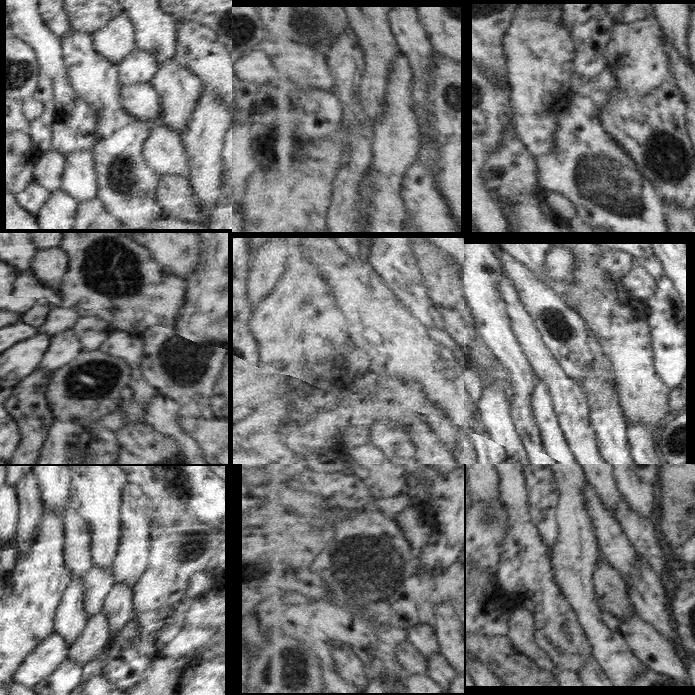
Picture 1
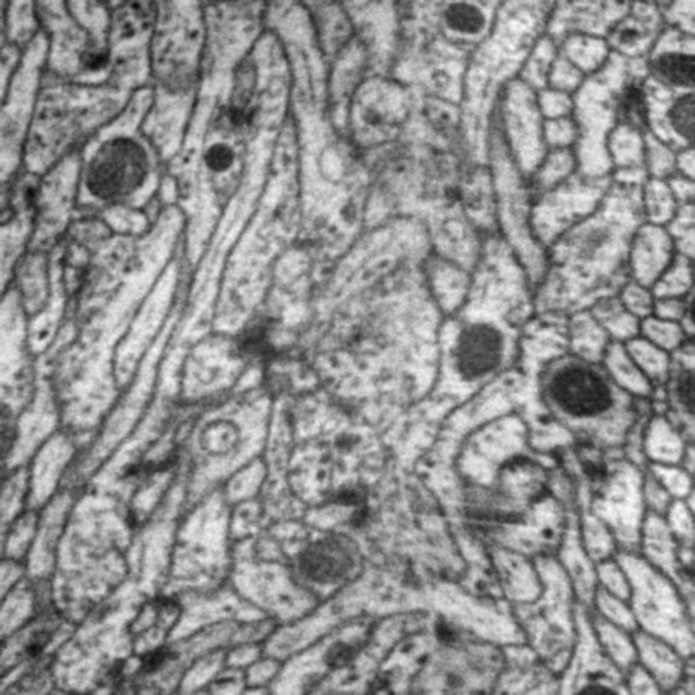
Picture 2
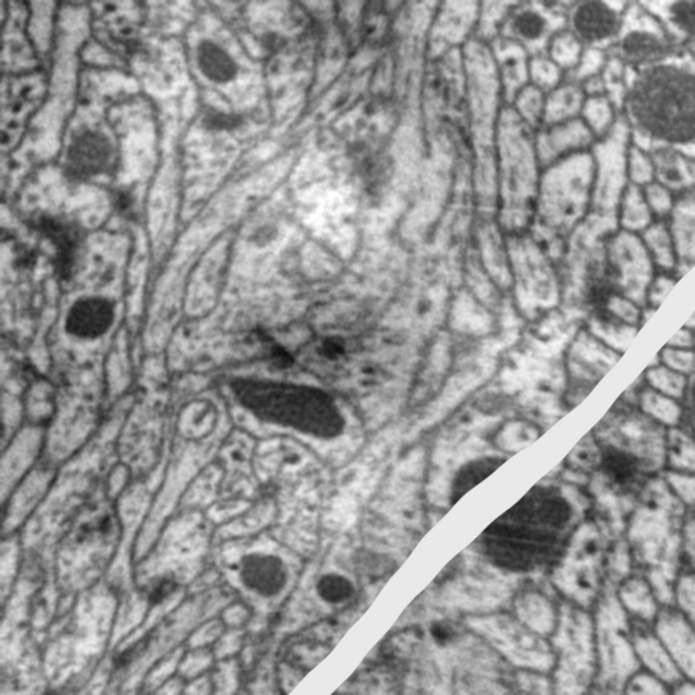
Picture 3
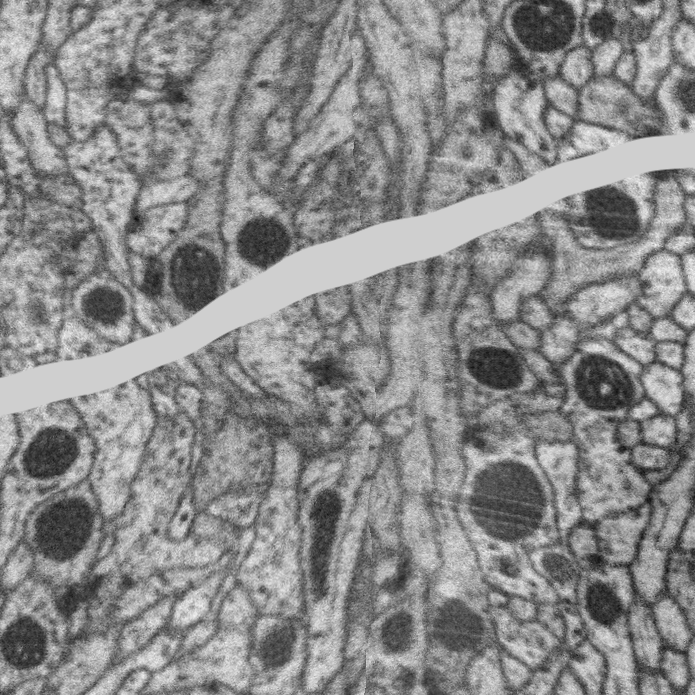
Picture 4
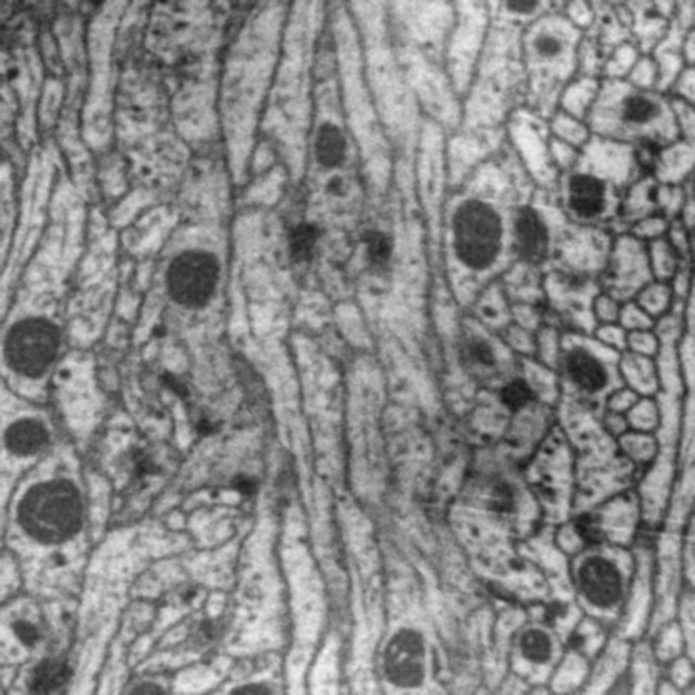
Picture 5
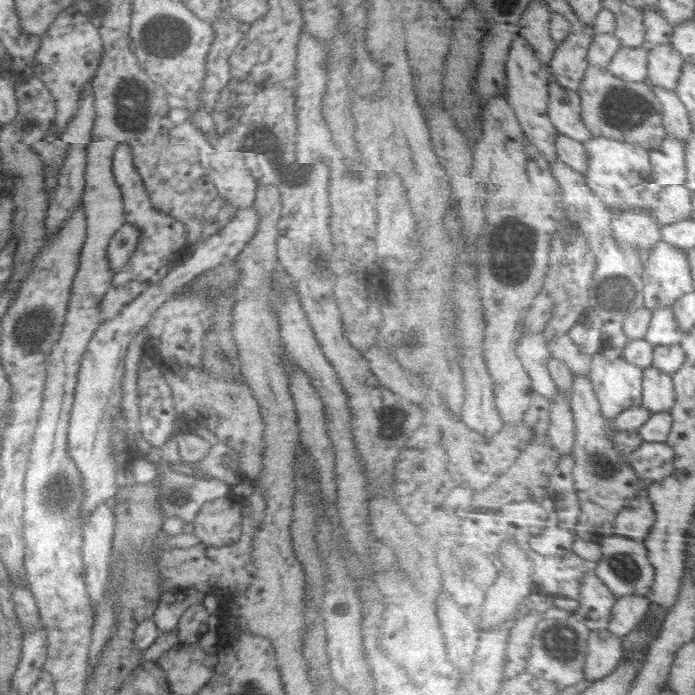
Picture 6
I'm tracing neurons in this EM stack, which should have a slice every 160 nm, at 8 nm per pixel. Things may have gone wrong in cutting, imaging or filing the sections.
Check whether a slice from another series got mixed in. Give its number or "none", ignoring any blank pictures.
none

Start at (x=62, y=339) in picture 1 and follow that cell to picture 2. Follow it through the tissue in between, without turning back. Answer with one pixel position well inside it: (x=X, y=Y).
(x=624, y=370)

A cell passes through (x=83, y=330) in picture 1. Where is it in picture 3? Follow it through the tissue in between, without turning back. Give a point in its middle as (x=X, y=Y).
(x=594, y=362)

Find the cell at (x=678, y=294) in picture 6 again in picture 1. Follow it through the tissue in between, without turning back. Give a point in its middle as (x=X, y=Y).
(x=46, y=265)

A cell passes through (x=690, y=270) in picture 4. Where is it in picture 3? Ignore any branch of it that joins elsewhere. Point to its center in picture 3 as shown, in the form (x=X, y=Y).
(x=659, y=240)

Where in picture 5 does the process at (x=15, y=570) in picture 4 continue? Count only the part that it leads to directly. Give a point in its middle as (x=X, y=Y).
(x=3, y=582)

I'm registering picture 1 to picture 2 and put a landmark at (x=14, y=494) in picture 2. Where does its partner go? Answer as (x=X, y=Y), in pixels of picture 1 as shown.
(x=654, y=477)

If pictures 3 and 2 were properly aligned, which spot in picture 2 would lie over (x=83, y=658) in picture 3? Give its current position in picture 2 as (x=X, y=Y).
(x=94, y=668)

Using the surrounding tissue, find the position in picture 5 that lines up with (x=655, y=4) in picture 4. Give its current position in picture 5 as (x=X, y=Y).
(x=661, y=23)

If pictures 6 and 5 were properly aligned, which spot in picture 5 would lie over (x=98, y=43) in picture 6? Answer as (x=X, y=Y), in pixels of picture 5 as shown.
(x=96, y=12)

